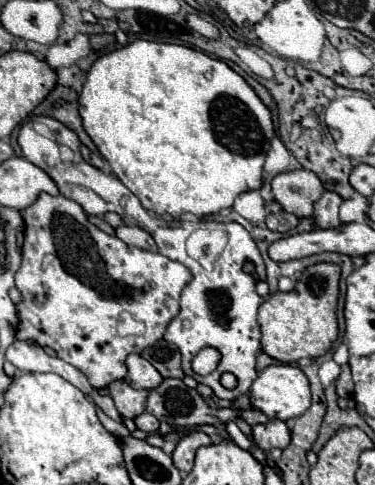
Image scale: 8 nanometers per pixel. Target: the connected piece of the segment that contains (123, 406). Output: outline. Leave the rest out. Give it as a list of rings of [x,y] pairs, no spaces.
[[[117,380],[109,384],[109,394],[115,400],[115,406],[121,416],[125,418],[135,418],[145,410],[145,398],[147,390],[133,390],[127,382]]]

